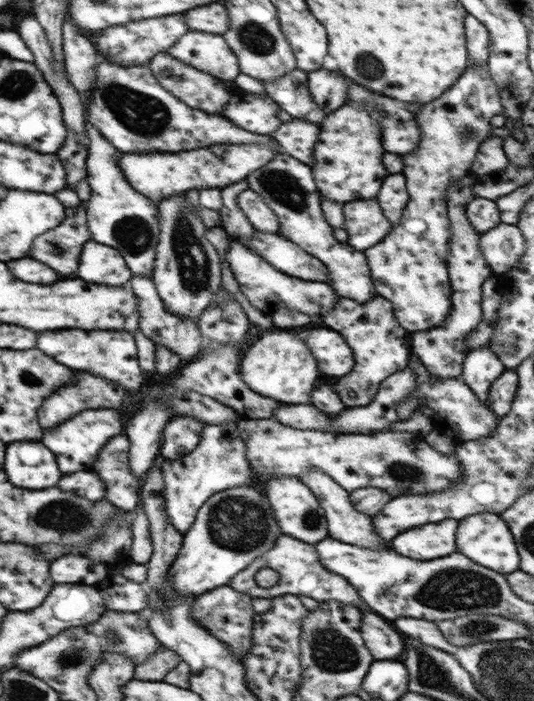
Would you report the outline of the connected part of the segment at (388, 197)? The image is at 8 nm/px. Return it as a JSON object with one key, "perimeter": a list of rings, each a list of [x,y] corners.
{"perimeter":[[[402,173],[389,175],[383,180],[380,192],[375,198],[392,226],[398,224],[409,202],[406,182]]]}

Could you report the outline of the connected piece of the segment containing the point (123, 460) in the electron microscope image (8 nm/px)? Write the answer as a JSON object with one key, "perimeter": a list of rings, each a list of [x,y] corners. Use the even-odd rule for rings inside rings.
{"perimeter":[[[126,434],[114,436],[106,442],[93,472],[106,485],[104,498],[118,509],[134,511],[137,508],[140,500],[138,492],[144,480],[132,469],[132,443]]]}

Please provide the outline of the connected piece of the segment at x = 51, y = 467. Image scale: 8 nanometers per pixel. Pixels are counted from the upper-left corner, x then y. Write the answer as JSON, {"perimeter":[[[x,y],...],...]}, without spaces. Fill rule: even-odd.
{"perimeter":[[[16,441],[6,445],[3,470],[14,486],[28,490],[44,490],[60,484],[64,472],[58,470],[56,456],[41,441]]]}

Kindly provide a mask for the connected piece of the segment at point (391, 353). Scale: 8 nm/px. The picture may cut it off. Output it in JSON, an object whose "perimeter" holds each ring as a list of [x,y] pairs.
{"perimeter":[[[376,295],[364,304],[358,304],[350,298],[338,296],[336,306],[320,318],[328,328],[340,332],[346,343],[354,350],[354,370],[345,374],[334,386],[340,399],[346,406],[366,406],[374,400],[382,381],[390,375],[406,369],[411,356],[412,332],[404,330],[396,319],[390,301],[386,297]]]}

